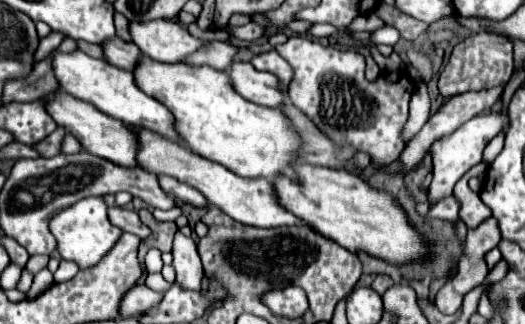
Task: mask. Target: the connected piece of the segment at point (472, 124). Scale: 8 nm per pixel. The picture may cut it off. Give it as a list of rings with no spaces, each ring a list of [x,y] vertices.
[[[488,112],[475,116],[468,120],[464,126],[460,126],[454,134],[446,136],[444,140],[436,140],[430,148],[432,154],[432,162],[434,162],[434,172],[432,172],[432,184],[430,184],[430,208],[442,200],[446,194],[452,194],[454,184],[476,164],[482,162],[482,152],[486,148],[486,144],[500,134],[502,130],[508,128],[508,116],[504,112]]]

